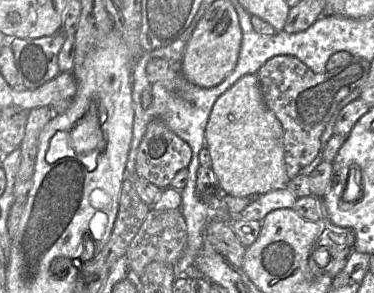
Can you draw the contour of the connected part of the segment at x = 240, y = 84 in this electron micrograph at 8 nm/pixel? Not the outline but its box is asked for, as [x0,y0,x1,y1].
[205,74,289,197]

